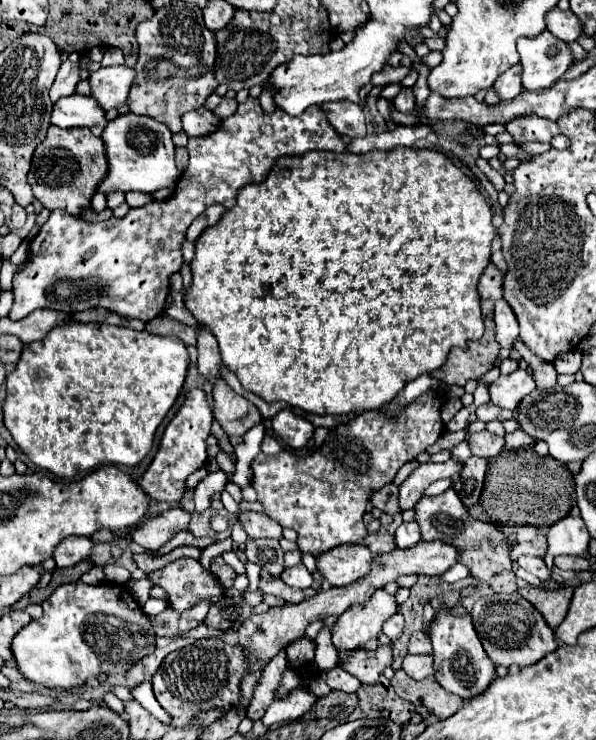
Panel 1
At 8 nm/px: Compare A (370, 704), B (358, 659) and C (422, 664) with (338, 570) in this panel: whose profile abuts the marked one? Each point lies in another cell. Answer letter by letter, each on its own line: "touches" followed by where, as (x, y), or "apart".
A: apart
B: apart
C: apart

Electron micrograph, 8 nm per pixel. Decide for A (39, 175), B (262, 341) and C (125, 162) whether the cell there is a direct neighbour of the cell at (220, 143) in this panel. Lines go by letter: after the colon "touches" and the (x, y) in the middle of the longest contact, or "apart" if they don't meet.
A: touches (66, 211)
B: touches (275, 163)
C: touches (176, 181)

